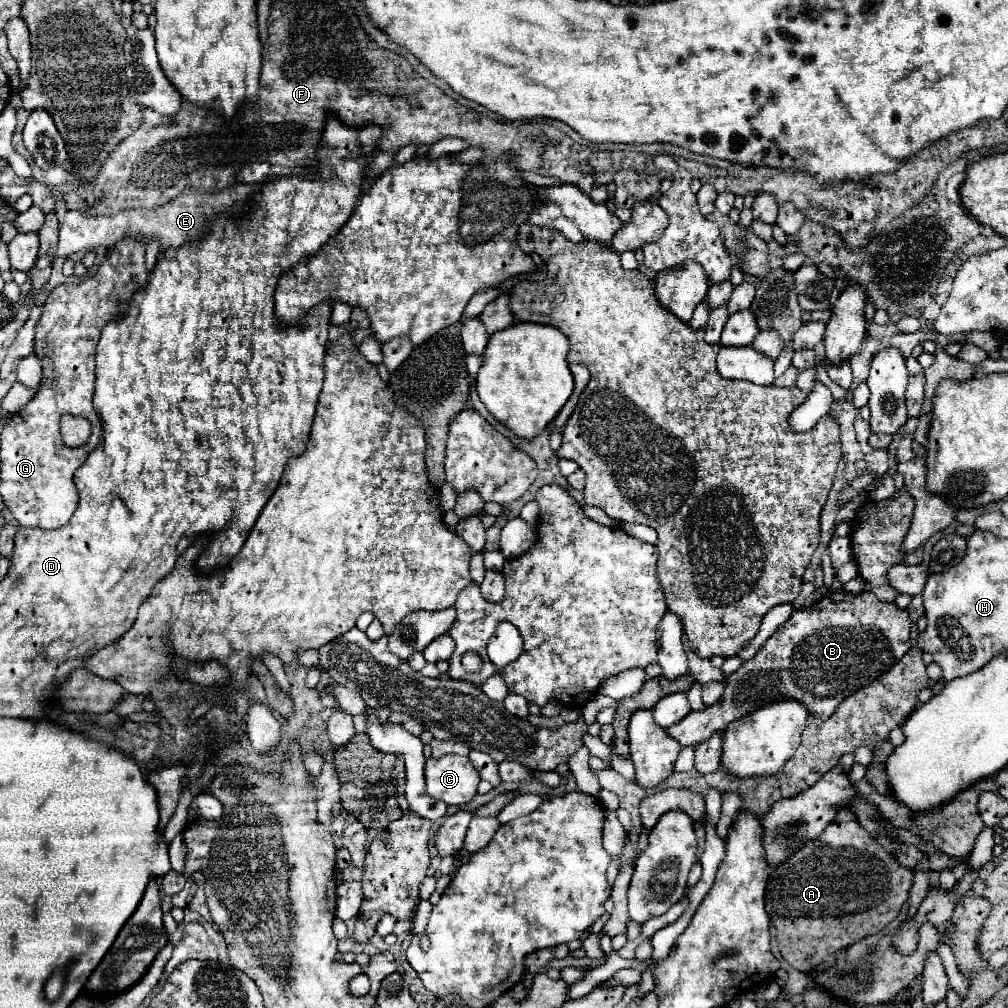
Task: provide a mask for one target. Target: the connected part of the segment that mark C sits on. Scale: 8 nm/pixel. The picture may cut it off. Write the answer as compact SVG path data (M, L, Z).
M447 754L425 764L427 794L445 804L467 804L477 794L479 774L467 756Z

